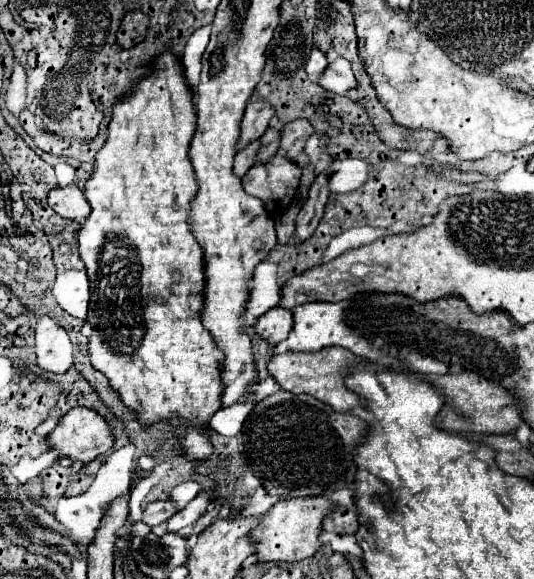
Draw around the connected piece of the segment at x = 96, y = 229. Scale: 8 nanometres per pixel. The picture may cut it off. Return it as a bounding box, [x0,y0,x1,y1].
[77,51,225,461]

